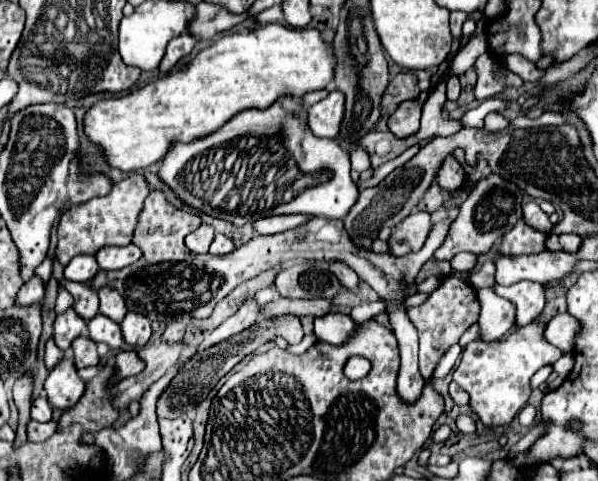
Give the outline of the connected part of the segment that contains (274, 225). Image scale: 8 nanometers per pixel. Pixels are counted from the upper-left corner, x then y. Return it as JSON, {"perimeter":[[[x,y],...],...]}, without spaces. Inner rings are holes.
{"perimeter":[[[290,214],[290,216],[268,216],[254,222],[256,234],[278,234],[282,230],[290,230],[294,226],[300,226],[306,222],[306,216],[302,214]]]}

